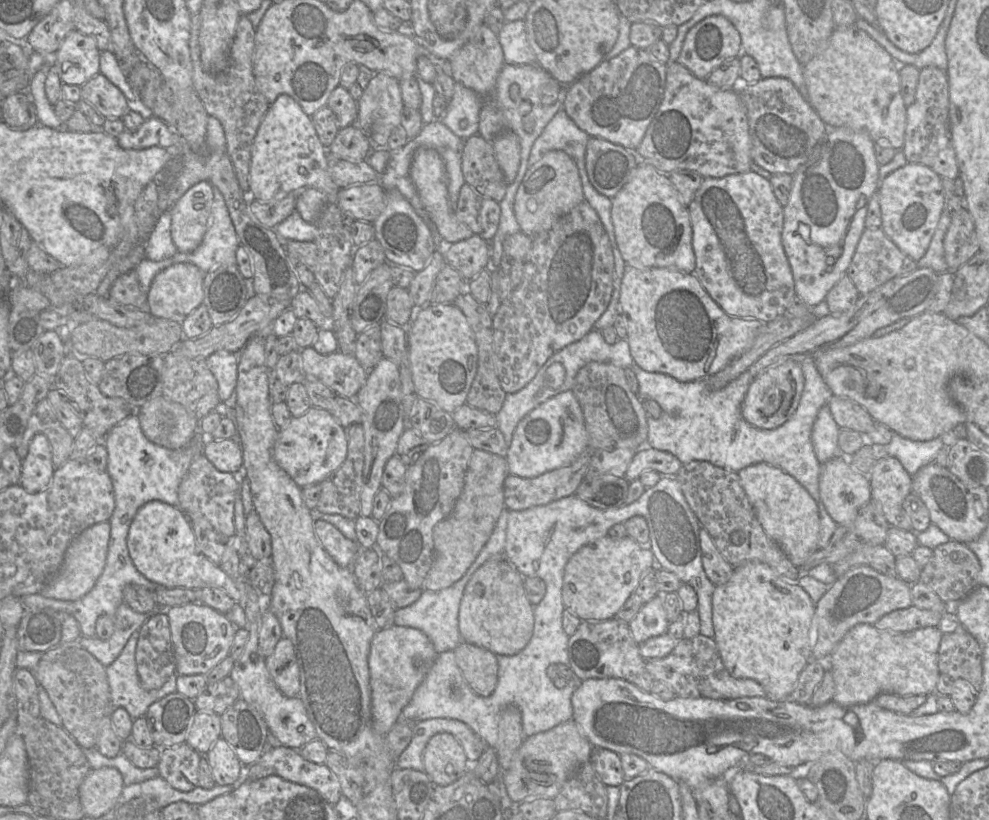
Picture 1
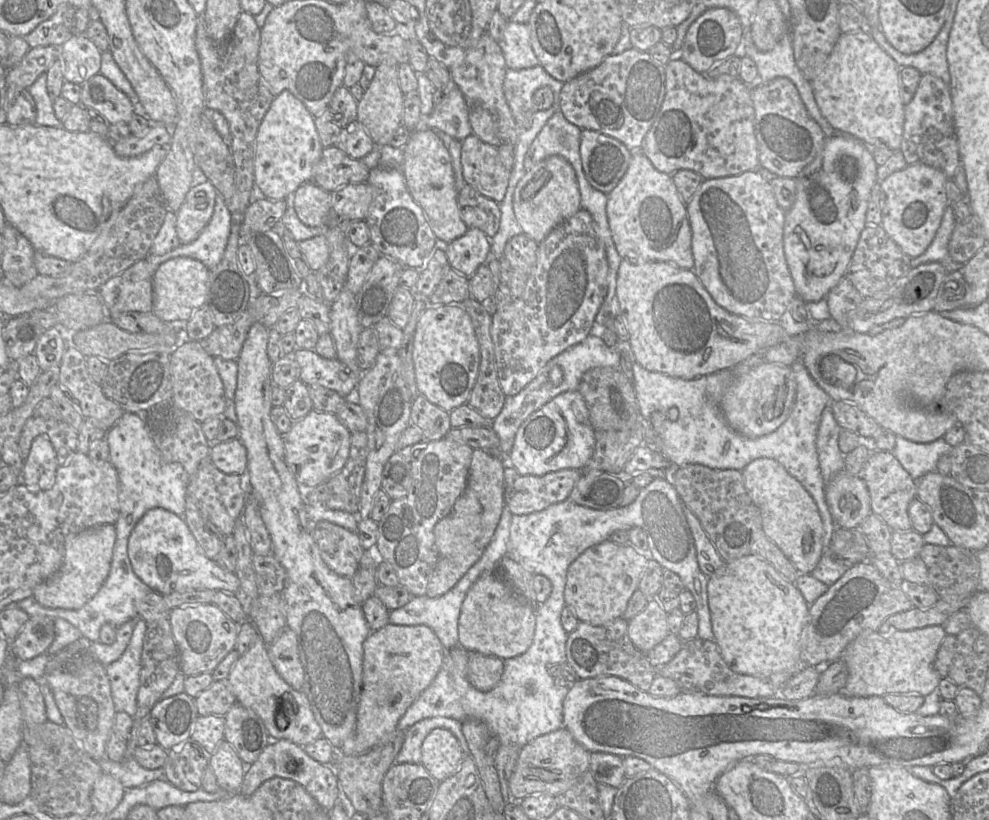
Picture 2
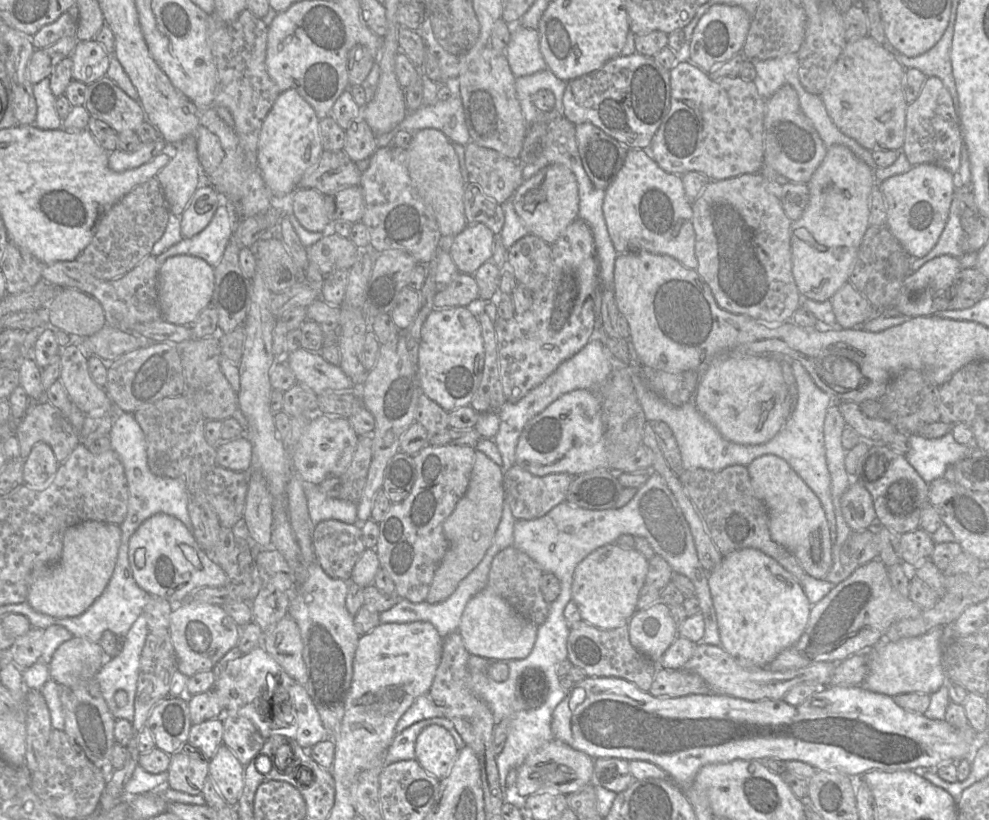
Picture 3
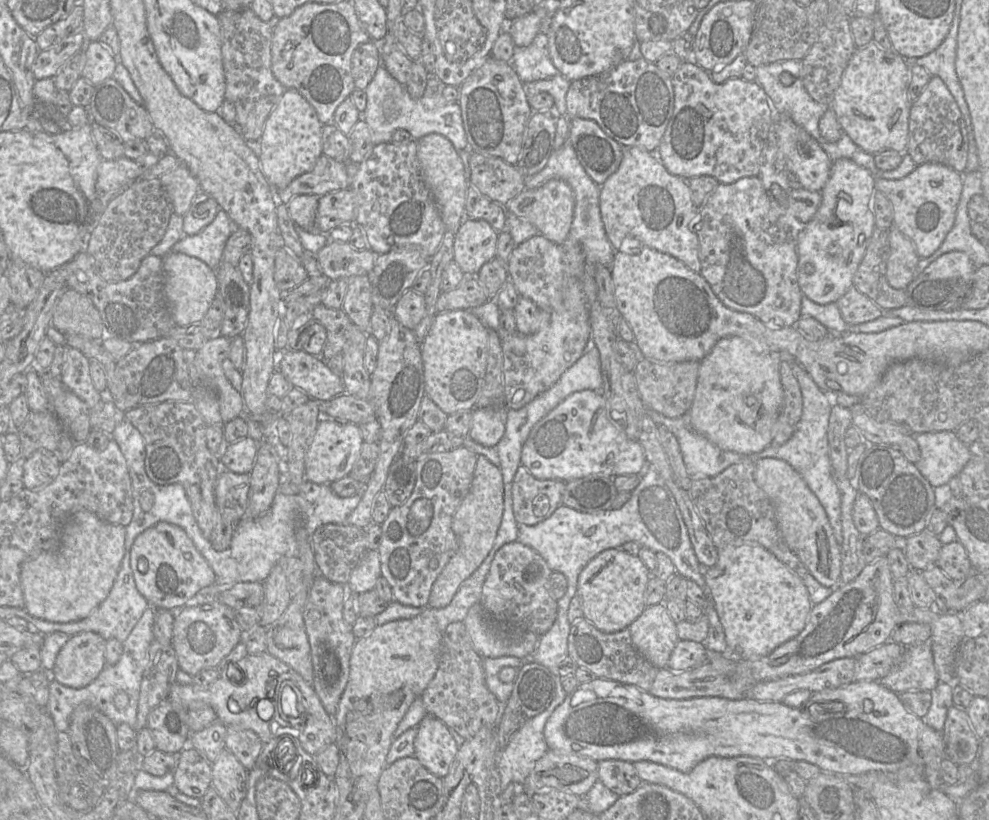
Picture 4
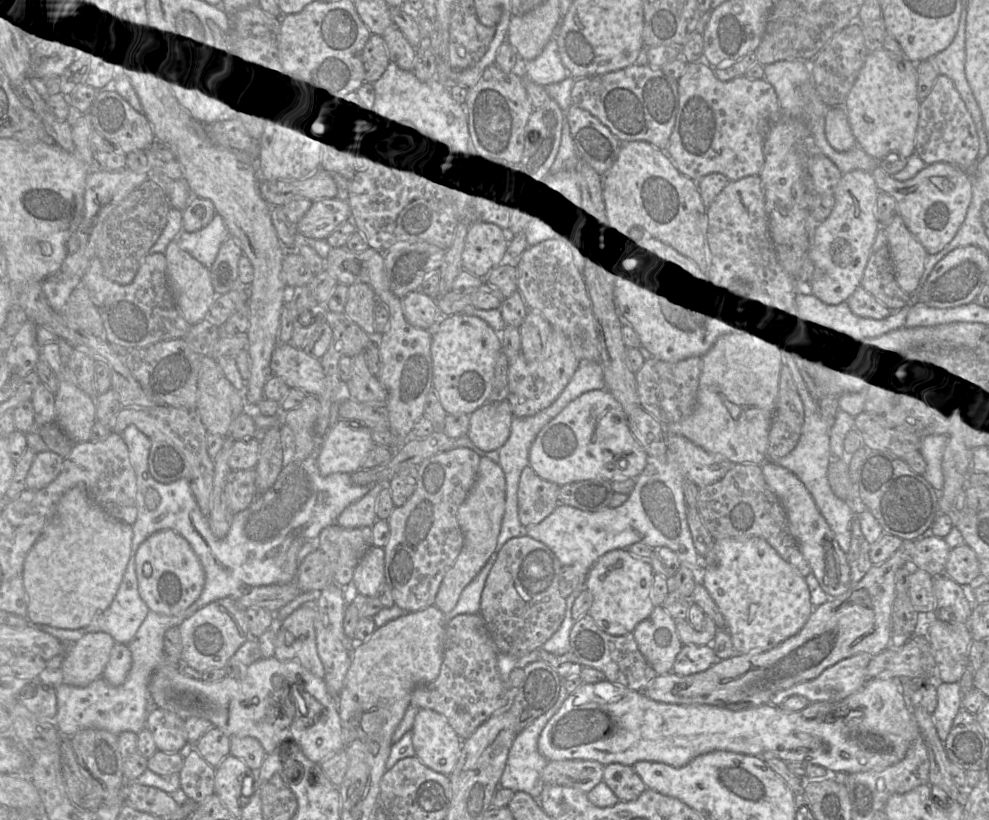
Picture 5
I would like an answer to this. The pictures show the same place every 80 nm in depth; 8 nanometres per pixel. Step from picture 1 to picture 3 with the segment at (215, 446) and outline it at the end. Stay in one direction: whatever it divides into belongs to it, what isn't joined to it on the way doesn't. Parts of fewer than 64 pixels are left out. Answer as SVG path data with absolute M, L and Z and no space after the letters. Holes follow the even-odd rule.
M246 436L221 442L216 446L218 466L236 472L249 472L252 468L253 450Z

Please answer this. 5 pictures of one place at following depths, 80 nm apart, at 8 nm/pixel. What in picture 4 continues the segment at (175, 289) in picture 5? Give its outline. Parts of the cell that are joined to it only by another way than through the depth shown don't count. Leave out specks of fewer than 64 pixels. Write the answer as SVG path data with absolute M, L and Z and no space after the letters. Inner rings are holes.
M170 252L163 260L164 294L172 318L178 326L200 323L217 294L215 270L198 258Z

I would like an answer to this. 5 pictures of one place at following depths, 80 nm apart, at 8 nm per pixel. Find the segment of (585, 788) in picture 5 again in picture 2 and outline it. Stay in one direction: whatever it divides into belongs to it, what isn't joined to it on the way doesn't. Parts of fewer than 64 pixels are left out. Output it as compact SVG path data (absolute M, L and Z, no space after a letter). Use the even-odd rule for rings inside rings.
M562 727L535 738L520 749L515 771L508 780L509 792L517 799L532 794L561 795L589 770L589 763L590 752Z

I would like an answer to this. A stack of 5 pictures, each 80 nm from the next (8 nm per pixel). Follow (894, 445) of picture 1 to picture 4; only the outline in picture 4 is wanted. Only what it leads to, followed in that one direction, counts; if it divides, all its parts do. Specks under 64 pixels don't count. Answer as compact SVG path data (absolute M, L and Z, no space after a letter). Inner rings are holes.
M954 431L920 433L913 434L912 437L921 453L920 459L914 465L934 488L947 485L952 477L958 476L972 456L968 445L961 442Z

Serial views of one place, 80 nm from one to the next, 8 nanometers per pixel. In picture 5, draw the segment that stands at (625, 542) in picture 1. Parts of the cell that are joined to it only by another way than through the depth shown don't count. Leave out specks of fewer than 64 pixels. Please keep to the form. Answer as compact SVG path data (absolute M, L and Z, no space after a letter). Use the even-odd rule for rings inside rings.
M614 549L601 556L587 573L585 588L593 595L588 614L606 633L622 636L633 632L637 624L648 618L655 606L650 598L654 571L649 559L640 559L628 549Z

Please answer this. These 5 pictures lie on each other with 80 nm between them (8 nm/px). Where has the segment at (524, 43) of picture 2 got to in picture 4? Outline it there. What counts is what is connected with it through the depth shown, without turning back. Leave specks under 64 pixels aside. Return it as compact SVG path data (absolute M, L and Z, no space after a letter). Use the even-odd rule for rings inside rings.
M542 32L529 46L514 47L512 66L522 83L548 79L560 73L551 60L547 35Z

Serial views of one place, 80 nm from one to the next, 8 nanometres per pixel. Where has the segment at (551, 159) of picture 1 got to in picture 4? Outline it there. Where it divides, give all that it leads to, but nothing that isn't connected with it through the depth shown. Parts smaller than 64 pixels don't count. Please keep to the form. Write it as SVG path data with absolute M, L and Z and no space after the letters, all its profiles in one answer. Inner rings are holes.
M551 179L535 189L524 189L506 205L508 213L528 220L539 232L554 244L562 244L568 237L575 207L571 187L561 179Z

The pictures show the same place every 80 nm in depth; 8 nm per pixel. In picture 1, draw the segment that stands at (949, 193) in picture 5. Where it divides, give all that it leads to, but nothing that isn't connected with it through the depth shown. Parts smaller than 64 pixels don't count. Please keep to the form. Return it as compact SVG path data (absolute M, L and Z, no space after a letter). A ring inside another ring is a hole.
M908 162L889 173L878 186L881 228L896 246L914 261L918 261L926 253L945 209L946 195L941 179L942 177L928 166Z

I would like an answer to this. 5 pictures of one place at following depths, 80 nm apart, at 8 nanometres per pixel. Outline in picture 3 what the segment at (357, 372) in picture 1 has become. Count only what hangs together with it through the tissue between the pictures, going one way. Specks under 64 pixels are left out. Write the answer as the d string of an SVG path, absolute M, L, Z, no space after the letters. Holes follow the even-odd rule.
M299 348L287 354L287 363L297 382L310 388L317 395L325 390L350 389L354 386L341 367L326 361L320 352Z

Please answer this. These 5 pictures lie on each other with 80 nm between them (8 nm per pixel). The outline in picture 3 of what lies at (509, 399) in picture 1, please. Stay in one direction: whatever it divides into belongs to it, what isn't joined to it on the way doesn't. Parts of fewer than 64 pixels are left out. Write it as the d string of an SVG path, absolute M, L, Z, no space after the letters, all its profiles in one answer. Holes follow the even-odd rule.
M591 339L579 352L562 362L551 375L530 390L517 403L506 401L498 413L500 425L496 436L493 438L503 460L503 474L515 465L516 446L527 423L566 393L578 389L594 390L596 392L597 388L608 380L613 370L611 355L602 341Z

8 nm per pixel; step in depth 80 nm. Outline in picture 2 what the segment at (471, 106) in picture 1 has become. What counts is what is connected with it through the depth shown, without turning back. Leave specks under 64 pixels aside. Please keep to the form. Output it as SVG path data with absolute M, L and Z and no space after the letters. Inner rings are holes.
M457 87L449 88L449 96L435 106L430 115L424 116L423 125L442 131L460 142L472 135L468 108L461 90Z

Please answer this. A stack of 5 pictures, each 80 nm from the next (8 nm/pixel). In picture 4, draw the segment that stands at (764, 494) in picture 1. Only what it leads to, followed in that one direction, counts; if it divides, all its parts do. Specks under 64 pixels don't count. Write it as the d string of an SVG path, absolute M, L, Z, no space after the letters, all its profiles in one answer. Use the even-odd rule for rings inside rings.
M768 457L755 463L754 479L774 506L778 528L786 545L821 585L836 588L841 574L840 548L824 508L801 475L786 461Z

